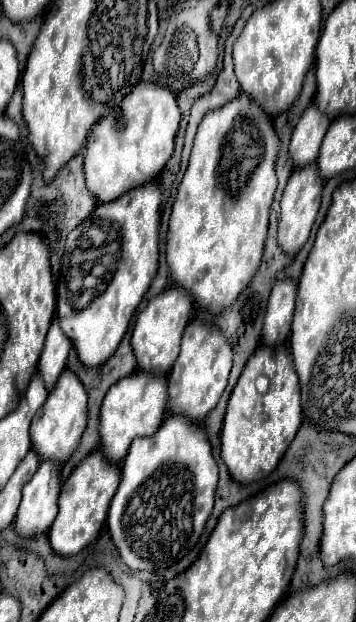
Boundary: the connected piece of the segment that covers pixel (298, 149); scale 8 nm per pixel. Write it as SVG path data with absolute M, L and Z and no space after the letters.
M312 102L300 116L292 140L290 140L290 158L294 166L306 166L318 158L318 150L328 126L324 126L324 114Z

